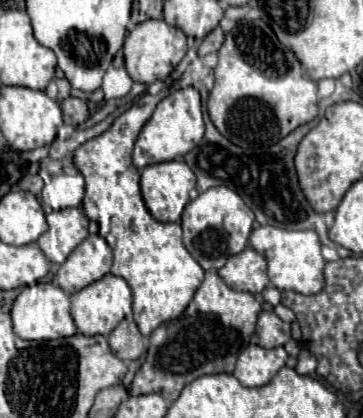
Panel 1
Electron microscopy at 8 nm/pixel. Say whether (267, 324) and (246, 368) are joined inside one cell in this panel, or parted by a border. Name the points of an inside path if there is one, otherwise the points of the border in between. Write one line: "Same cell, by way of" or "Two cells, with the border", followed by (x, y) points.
Two cells, with the border (254, 341), (259, 346), (261, 346), (261, 348), (271, 349), (278, 348), (279, 346), (284, 346)

